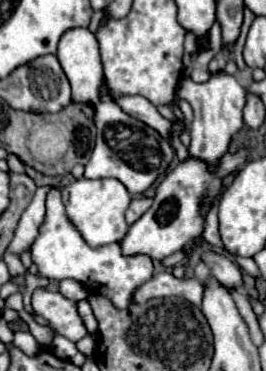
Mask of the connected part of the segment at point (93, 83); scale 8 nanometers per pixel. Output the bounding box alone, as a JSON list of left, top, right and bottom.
[56,27,104,105]

